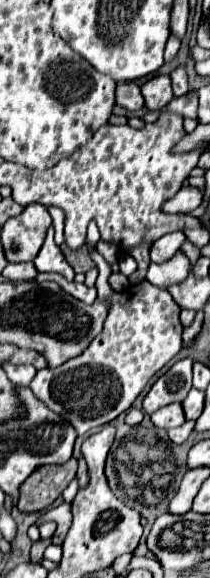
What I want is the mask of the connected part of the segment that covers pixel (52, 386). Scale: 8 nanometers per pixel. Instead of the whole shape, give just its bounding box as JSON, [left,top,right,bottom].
[30,252,184,436]

